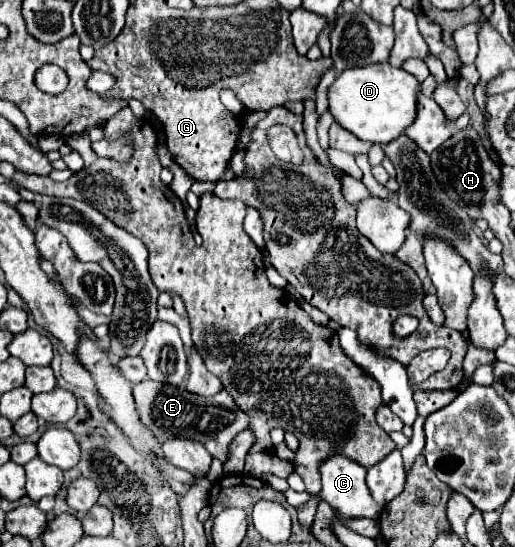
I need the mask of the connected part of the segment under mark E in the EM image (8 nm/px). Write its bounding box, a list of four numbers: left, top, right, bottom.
[134,379,248,461]

